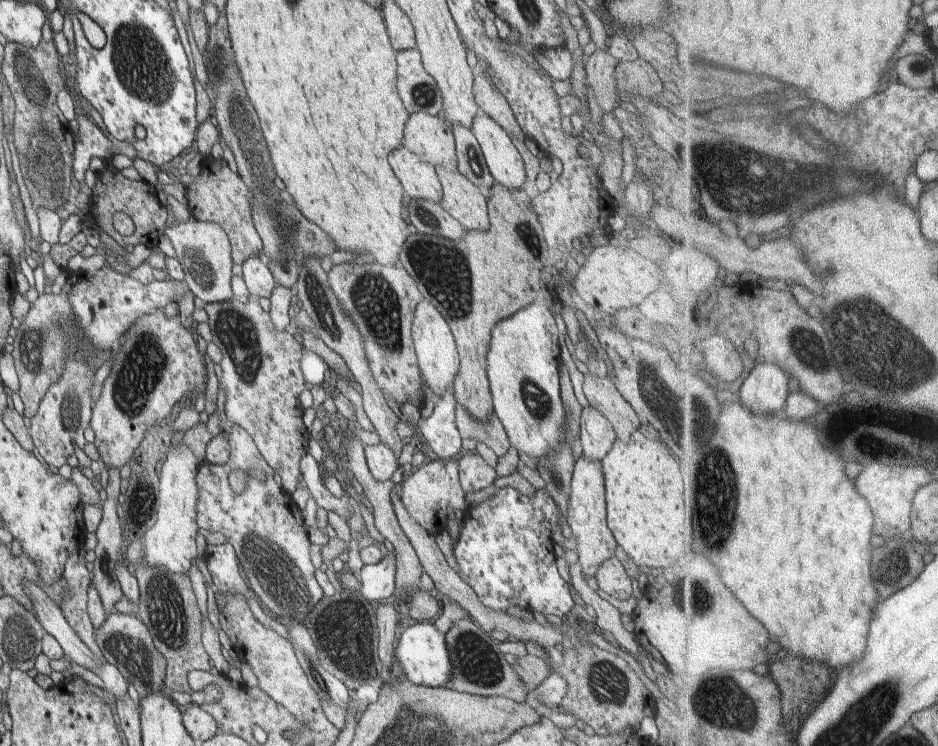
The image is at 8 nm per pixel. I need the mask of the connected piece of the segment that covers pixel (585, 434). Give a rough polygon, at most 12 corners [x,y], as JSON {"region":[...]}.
{"region":[[596,408],[581,412],[584,458],[601,461],[617,439]]}

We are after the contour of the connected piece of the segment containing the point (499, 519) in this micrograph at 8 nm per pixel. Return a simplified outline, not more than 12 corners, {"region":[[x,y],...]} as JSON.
{"region":[[547,489],[464,511],[458,574],[488,608],[576,610]]}

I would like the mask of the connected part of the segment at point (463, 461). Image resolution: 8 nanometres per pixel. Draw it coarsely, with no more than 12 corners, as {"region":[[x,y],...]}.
{"region":[[477,452],[457,463],[466,494],[489,487],[494,468]]}

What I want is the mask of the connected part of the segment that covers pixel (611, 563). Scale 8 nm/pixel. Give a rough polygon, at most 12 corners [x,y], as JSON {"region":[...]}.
{"region":[[615,556],[600,564],[600,590],[618,600],[633,595],[632,579]]}

